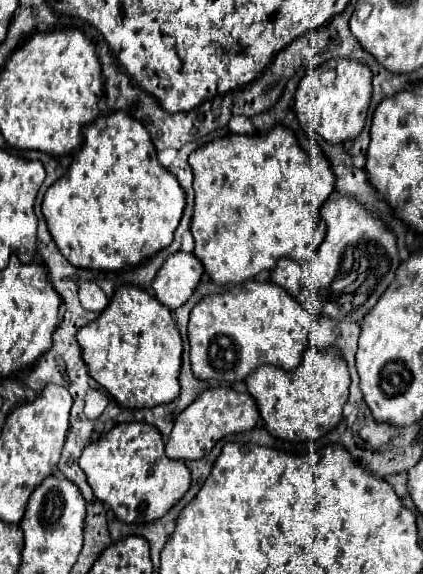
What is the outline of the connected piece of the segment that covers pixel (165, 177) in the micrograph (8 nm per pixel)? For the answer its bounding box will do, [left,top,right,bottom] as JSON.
[43,110,185,270]

